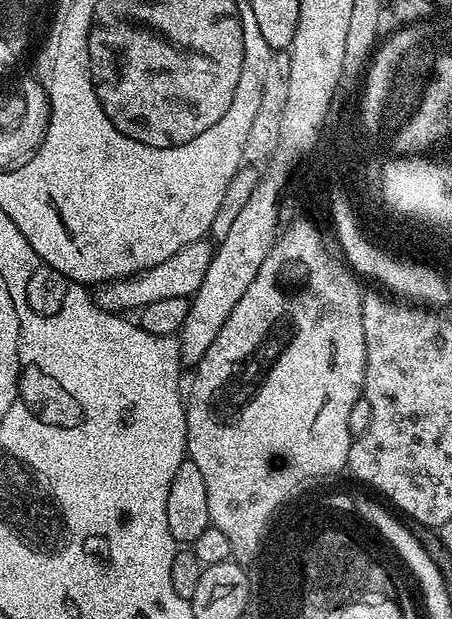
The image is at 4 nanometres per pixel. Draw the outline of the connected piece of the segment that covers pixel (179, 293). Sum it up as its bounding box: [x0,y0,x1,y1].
[93,238,213,313]

